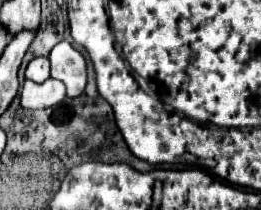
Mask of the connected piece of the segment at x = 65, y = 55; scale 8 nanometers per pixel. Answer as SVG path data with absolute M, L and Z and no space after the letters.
M63 40L51 50L49 60L51 60L51 78L61 80L67 86L69 98L81 96L87 86L87 64L83 54Z

